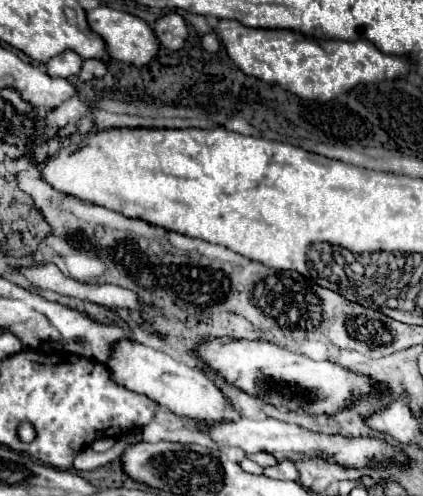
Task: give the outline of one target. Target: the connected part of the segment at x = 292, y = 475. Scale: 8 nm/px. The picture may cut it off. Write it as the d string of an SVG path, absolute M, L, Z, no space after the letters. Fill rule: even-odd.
M281 460L277 466L267 466L265 476L277 480L297 480L297 470L291 460Z

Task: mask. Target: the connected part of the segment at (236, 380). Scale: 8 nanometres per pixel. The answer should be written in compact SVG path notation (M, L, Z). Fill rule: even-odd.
M219 338L197 346L199 356L223 378L227 378L237 388L259 396L273 406L285 406L295 412L307 414L335 414L349 400L359 396L371 396L371 380L367 376L351 374L339 364L327 360L311 360L307 356L295 354L279 344L271 342L249 342Z

